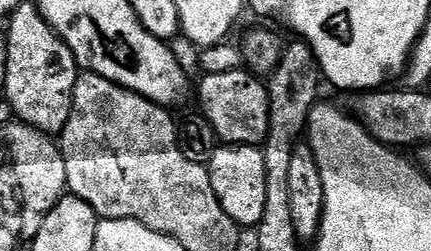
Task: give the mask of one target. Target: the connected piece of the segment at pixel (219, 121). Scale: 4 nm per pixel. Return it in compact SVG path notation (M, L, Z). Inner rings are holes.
M241 67L201 76L199 112L214 127L225 145L263 146L270 123L270 99L267 84L257 74Z

